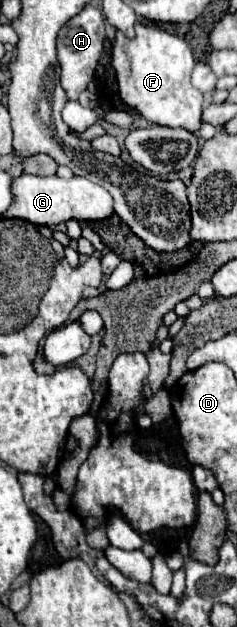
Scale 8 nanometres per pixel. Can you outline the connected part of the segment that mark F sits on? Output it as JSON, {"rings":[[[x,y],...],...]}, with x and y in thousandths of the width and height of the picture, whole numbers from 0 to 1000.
{"rings":[[[633,33],[578,35],[570,51],[570,61],[536,61],[494,48],[477,70],[468,105],[485,112],[502,156],[646,198],[781,204],[831,214],[848,201],[857,150],[806,134],[806,112],[823,105],[806,73]]]}

